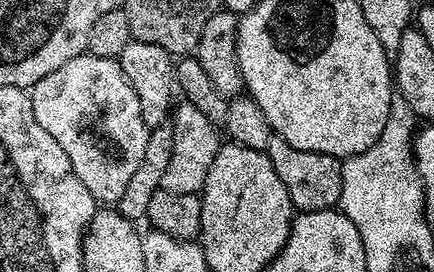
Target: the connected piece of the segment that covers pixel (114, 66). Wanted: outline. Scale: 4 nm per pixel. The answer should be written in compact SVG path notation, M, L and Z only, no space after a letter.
M82 55L71 59L63 63L59 71L43 75L43 79L31 87L31 96L35 119L39 119L43 131L55 135L55 143L67 151L71 167L79 167L91 161L95 153L103 153L103 145L95 145L103 141L95 119L115 119L117 135L127 135L133 139L149 138L150 130L143 123L143 115L139 111L139 95L135 95L127 75L123 75L120 60L112 57Z

